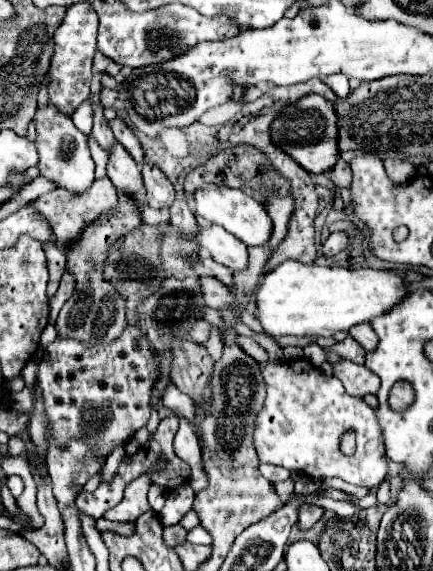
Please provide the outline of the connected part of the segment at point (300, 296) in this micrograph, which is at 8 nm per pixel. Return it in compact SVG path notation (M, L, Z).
M287 259L263 275L255 291L255 317L265 335L273 339L285 335L331 337L337 331L349 331L357 323L369 323L399 303L407 295L403 285L407 285L403 277L387 271L327 267Z

